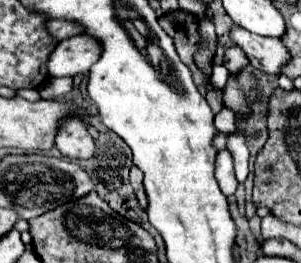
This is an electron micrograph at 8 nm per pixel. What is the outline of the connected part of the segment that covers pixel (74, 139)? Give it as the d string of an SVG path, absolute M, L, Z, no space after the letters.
M68 116L66 120L62 120L62 124L58 126L54 144L66 158L84 160L84 158L90 158L96 150L94 140L86 130L86 124L78 116Z

